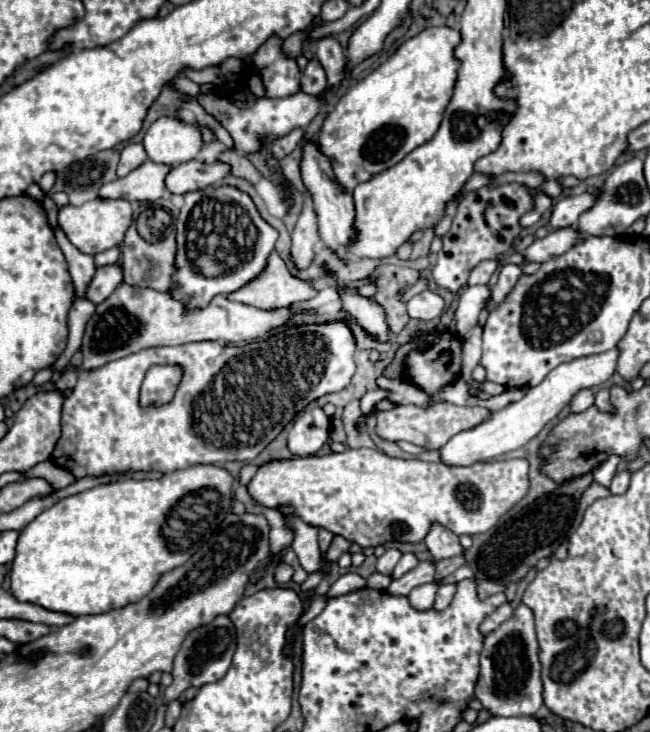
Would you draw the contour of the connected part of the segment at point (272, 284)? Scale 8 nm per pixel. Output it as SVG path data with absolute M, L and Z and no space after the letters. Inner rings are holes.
M274 250L270 254L266 270L262 272L262 278L254 278L254 282L248 282L242 290L228 294L228 298L234 298L236 302L250 304L262 310L270 310L310 300L316 294L318 290L312 284L312 280L302 280L294 276L288 270L286 262L280 258L280 254Z

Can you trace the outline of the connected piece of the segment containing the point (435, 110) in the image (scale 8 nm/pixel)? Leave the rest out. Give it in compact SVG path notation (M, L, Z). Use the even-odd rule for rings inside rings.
M448 26L426 28L418 36L404 42L394 56L390 56L372 74L352 86L336 102L334 110L330 110L330 114L324 118L324 124L316 136L316 146L332 162L336 182L344 192L352 192L358 184L396 166L406 154L410 154L420 144L426 144L436 134L456 82L458 62L454 62L452 52L458 42L460 34Z

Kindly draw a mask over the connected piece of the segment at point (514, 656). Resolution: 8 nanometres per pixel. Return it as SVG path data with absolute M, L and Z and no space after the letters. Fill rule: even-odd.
M520 604L514 614L484 638L480 652L480 678L476 698L496 716L534 716L542 706L542 680L538 662L538 640L534 634L534 614Z

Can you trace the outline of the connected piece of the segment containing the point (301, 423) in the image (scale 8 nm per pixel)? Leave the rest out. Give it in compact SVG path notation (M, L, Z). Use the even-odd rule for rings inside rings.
M320 408L306 410L288 434L288 450L294 456L310 456L324 448L330 436L330 420Z

